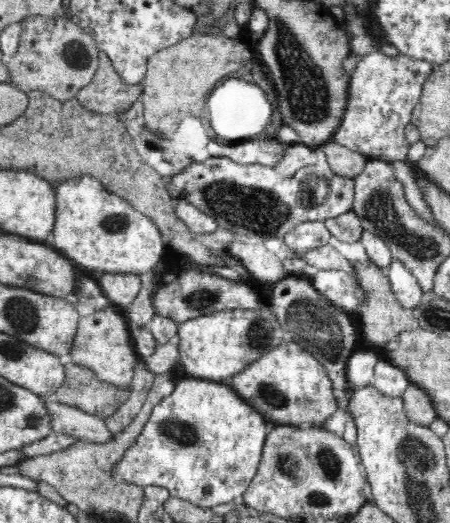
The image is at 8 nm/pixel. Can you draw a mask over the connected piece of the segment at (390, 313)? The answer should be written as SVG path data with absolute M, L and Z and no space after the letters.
M368 258L357 259L352 266L348 262L348 266L354 269L360 286L366 291L365 307L359 310L359 331L365 334L362 342L365 342L367 346L369 344L372 344L372 346L387 346L387 343L391 342L391 339L395 339L399 333L411 331L411 314L402 307L394 296L385 270L380 269Z

